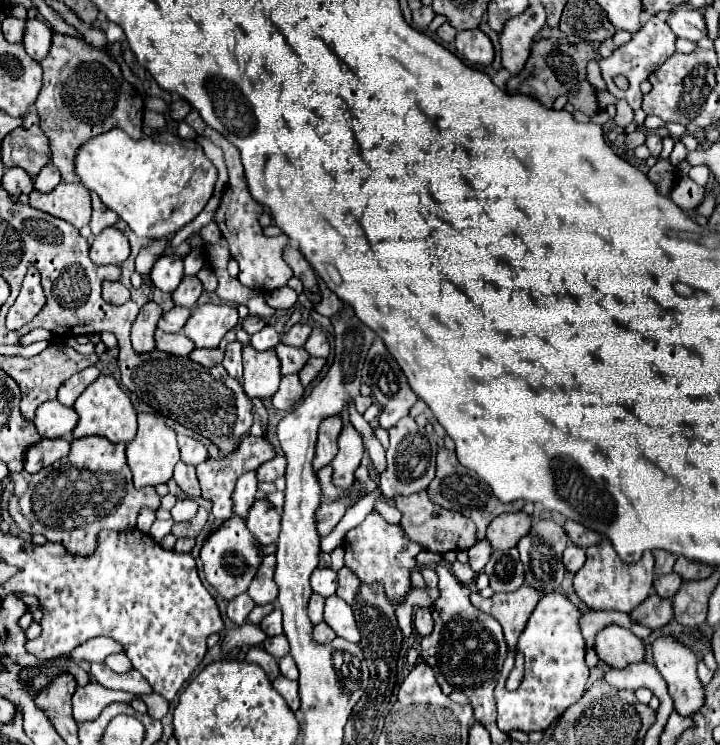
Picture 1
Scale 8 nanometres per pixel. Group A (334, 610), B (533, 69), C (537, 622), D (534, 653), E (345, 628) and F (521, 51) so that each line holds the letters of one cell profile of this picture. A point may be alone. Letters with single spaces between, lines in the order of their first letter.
A E
B
C D
F

